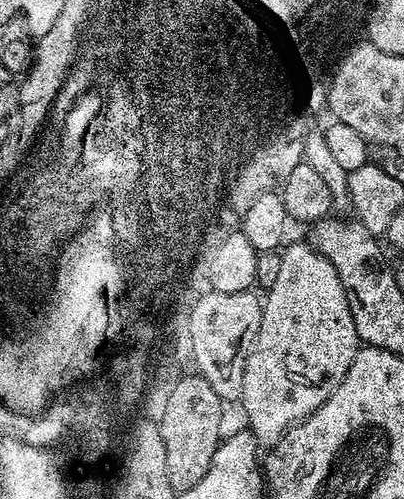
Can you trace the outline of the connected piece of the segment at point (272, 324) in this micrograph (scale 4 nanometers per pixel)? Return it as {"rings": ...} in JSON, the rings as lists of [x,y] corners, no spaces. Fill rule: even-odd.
{"rings":[[[310,243],[289,244],[281,252],[277,282],[266,289],[261,322],[253,337],[251,352],[249,348],[247,358],[244,357],[245,366],[241,368],[243,378],[239,404],[247,416],[248,431],[260,445],[266,446],[274,446],[288,429],[311,416],[328,400],[329,394],[348,373],[361,346],[344,286],[334,266]]]}

